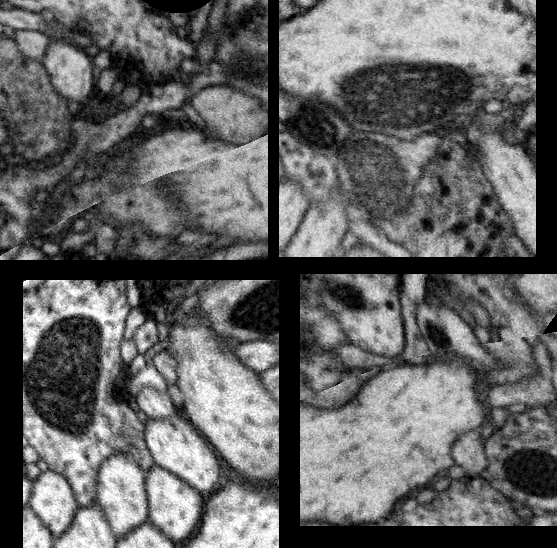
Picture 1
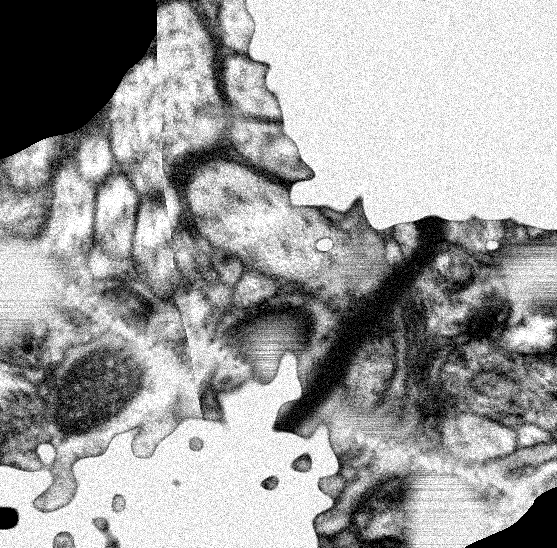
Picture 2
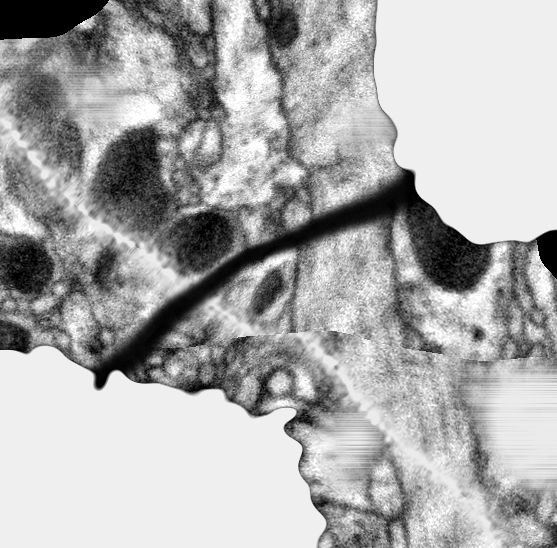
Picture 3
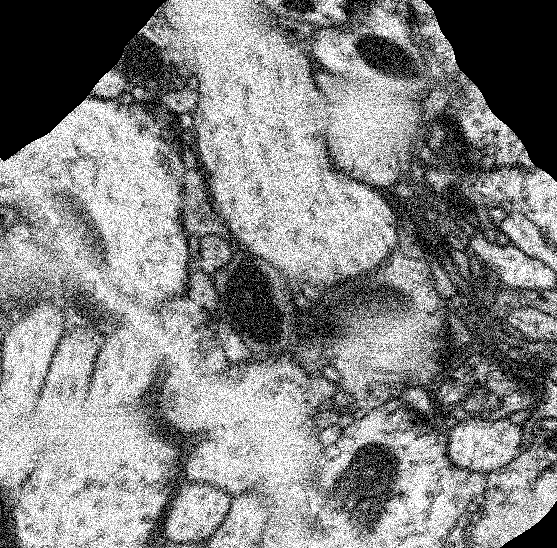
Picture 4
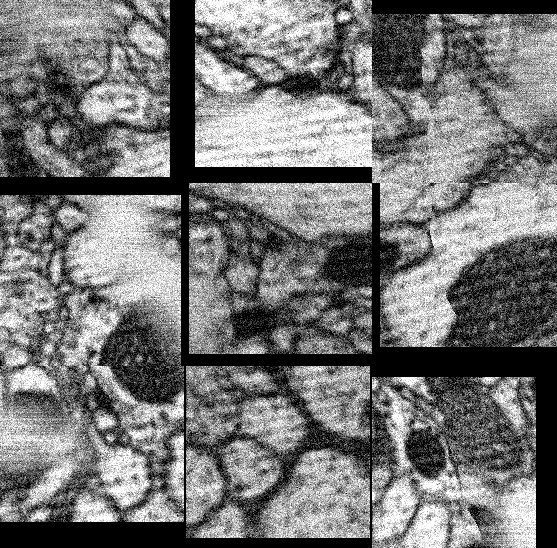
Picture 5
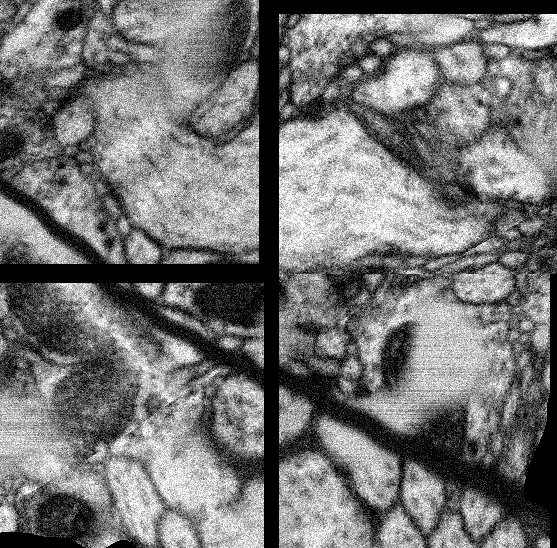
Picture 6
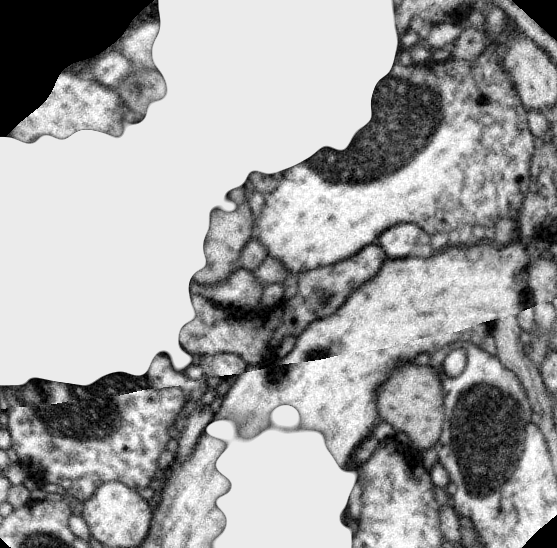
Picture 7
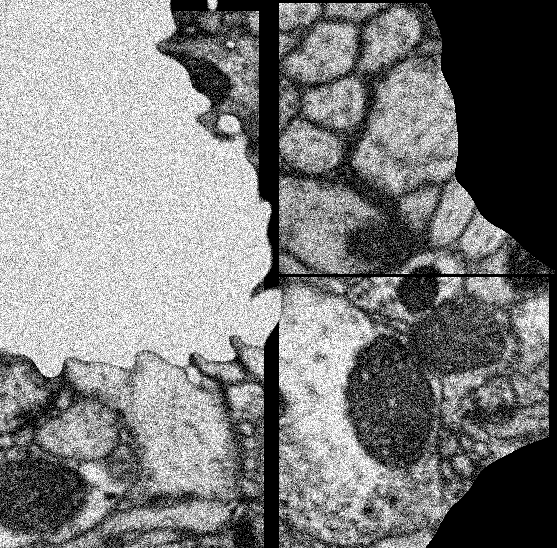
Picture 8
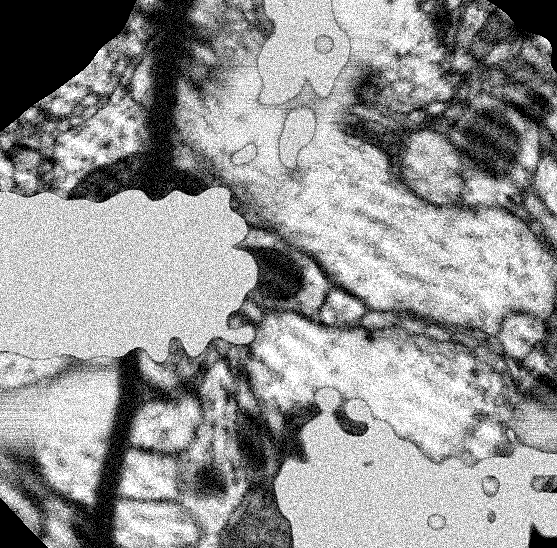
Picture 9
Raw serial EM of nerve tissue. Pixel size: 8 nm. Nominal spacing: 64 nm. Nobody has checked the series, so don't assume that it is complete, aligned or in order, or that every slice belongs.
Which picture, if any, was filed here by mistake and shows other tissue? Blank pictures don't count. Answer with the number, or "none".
3

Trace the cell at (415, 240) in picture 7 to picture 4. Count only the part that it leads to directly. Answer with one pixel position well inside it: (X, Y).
(214, 251)

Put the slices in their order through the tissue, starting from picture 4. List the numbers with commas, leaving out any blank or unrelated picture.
4, 2, 1, 9, 6, 5, 8, 7

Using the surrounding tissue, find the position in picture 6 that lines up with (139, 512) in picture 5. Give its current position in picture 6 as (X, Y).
(466, 547)

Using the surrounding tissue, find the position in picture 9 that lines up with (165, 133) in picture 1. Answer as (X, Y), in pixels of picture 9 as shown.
(356, 135)

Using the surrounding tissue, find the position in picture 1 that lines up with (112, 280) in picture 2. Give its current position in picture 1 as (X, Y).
(313, 152)

